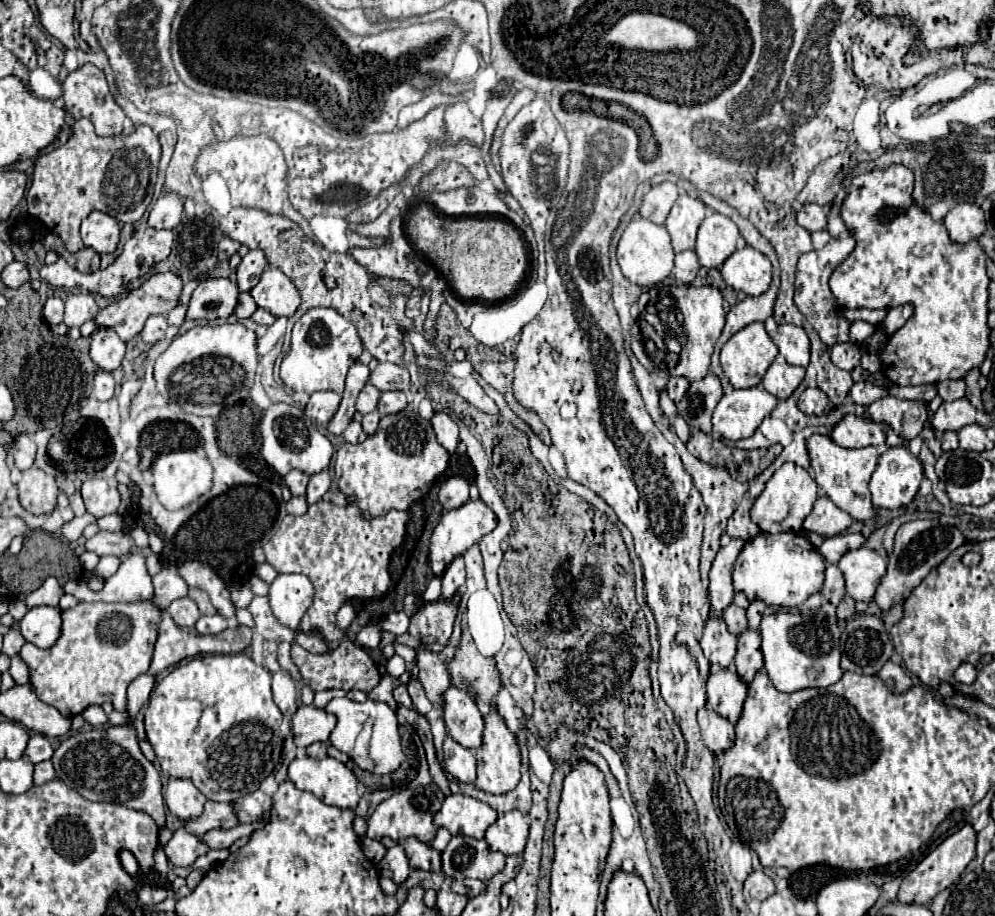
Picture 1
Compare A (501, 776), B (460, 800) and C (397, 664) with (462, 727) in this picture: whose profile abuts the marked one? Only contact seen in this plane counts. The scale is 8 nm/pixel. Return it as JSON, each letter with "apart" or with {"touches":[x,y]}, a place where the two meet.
{"A":{"touches":[482,733]},"B":"apart","C":"apart"}

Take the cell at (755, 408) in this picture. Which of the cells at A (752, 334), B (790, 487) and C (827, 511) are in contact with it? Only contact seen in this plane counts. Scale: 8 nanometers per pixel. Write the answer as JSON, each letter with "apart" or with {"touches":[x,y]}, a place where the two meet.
{"A":{"touches":[747,387]},"B":"apart","C":"apart"}

